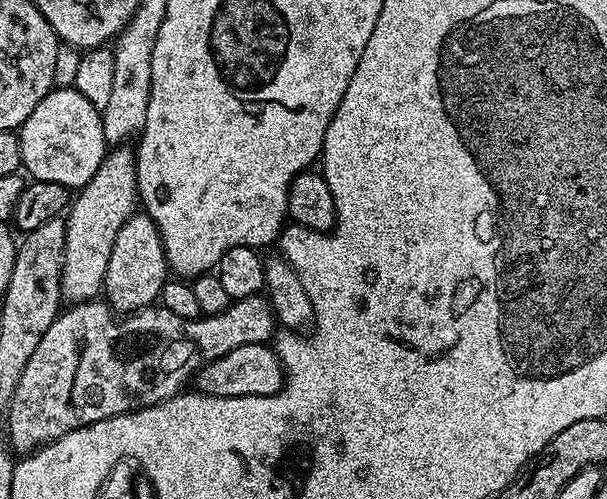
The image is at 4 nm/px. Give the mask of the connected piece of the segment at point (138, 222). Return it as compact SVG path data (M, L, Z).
M137 210L122 226L122 230L118 230L118 238L114 238L114 250L110 250L110 266L106 266L103 299L117 314L140 312L159 301L160 291L169 279L168 259L158 226L148 217L147 212Z

